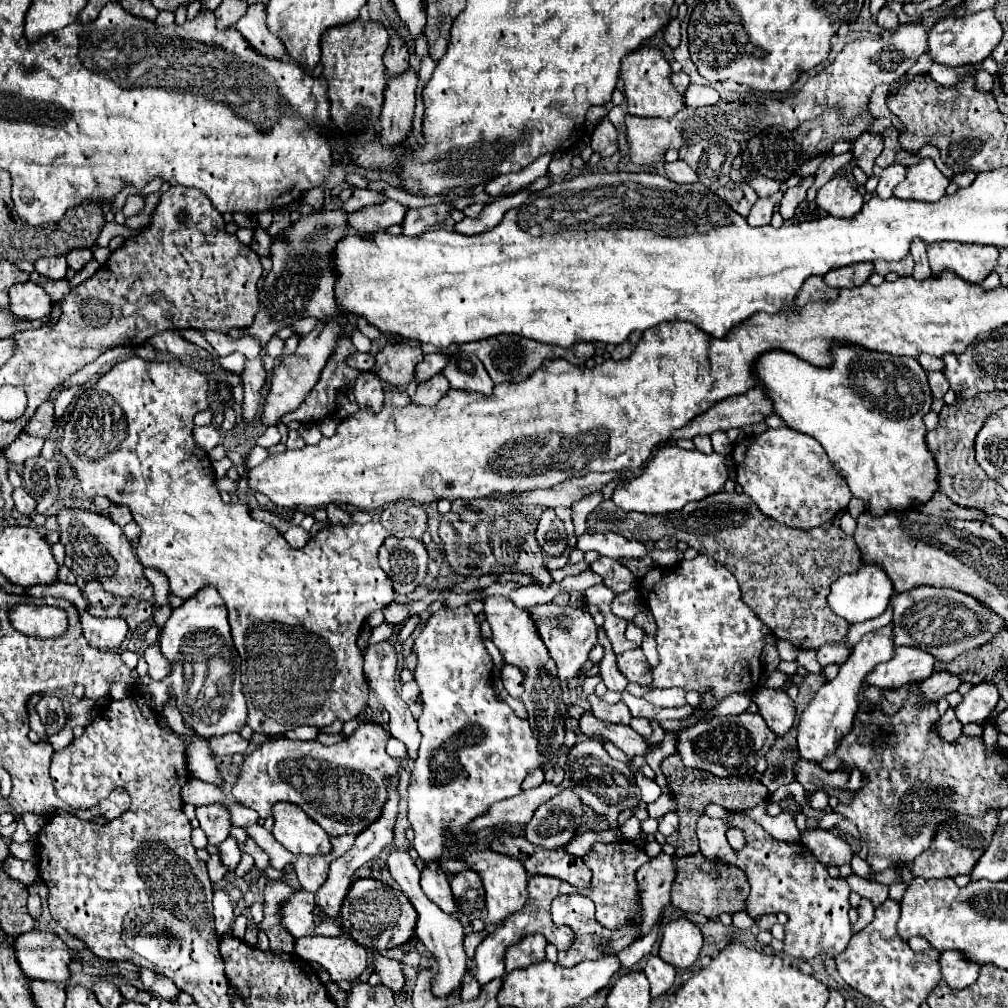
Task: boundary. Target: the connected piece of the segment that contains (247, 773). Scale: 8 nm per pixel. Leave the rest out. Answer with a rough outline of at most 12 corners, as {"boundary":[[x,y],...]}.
{"boundary":[[362,723],[328,747],[270,739],[232,795],[300,805],[330,837],[380,817],[400,761]]}

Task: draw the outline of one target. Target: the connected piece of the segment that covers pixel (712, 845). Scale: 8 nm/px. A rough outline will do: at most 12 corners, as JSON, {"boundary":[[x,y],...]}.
{"boundary":[[730,813],[702,815],[700,853],[746,873],[746,913],[786,913],[784,953],[848,947],[848,883],[806,847]]}

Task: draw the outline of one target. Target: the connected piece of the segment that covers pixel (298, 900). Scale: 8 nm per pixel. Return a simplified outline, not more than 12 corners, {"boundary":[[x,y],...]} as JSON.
{"boundary":[[292,893],[280,909],[292,937],[338,935],[338,919],[314,925],[314,895]]}

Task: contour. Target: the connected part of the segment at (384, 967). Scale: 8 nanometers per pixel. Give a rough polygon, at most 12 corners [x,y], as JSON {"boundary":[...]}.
{"boundary":[[376,955],[372,965],[394,993],[404,989],[400,961]]}

